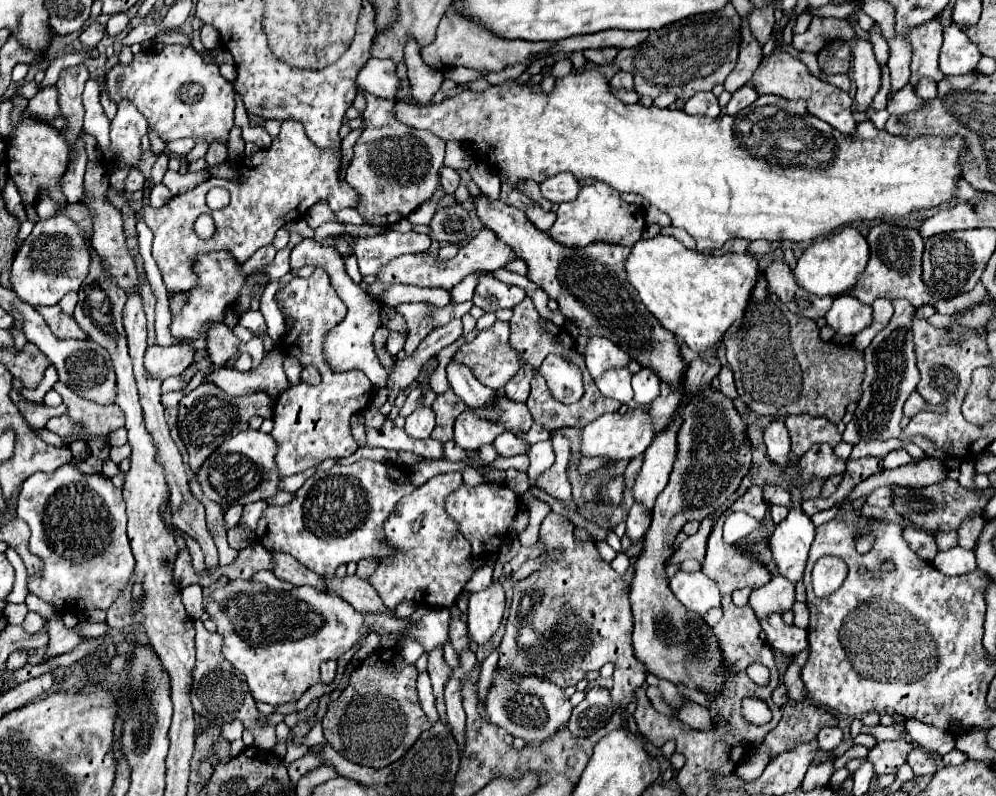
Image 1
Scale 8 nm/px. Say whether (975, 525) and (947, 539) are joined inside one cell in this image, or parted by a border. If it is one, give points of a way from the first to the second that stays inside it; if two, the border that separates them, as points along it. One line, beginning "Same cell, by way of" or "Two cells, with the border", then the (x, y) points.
Two cells, with the border (958, 532), (958, 546)

